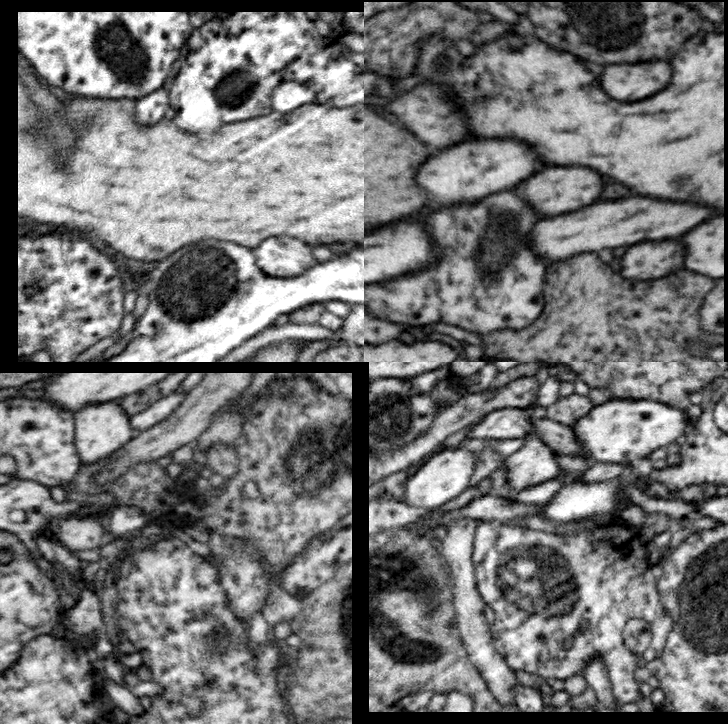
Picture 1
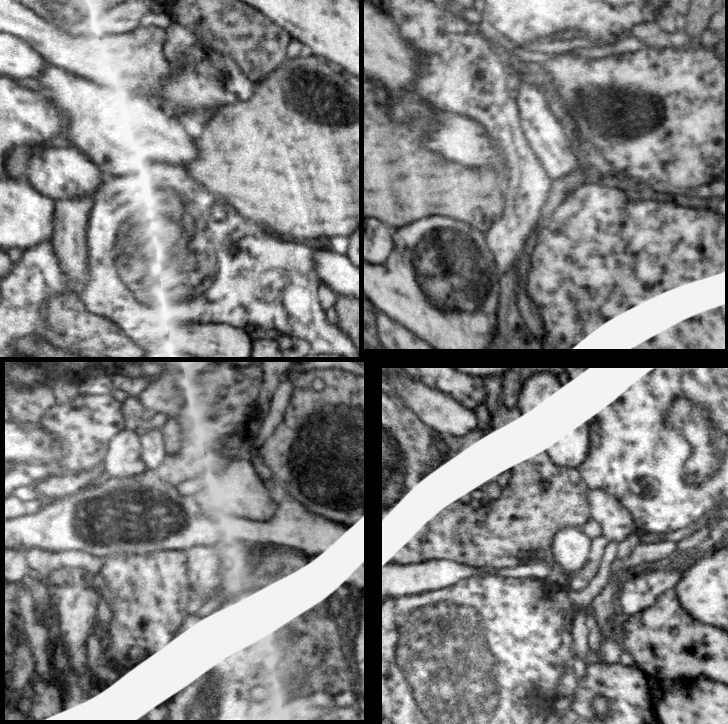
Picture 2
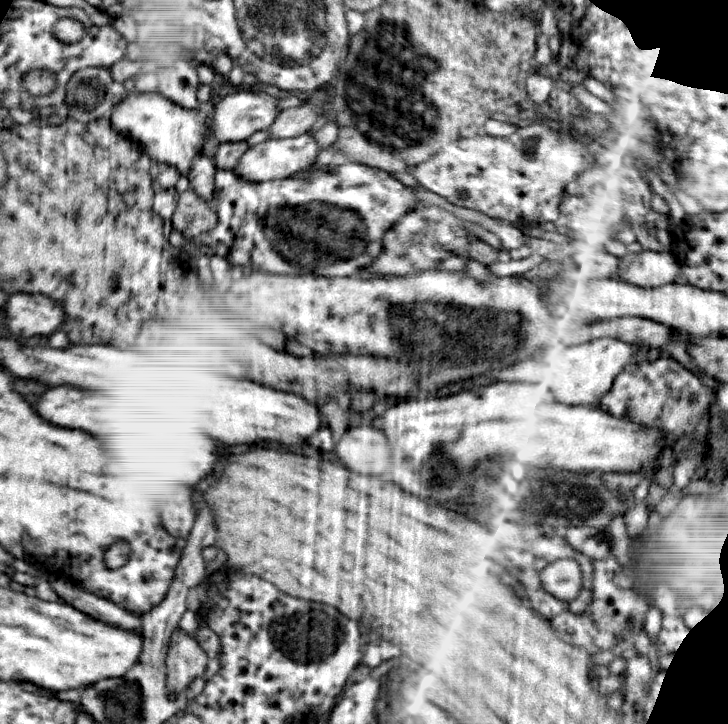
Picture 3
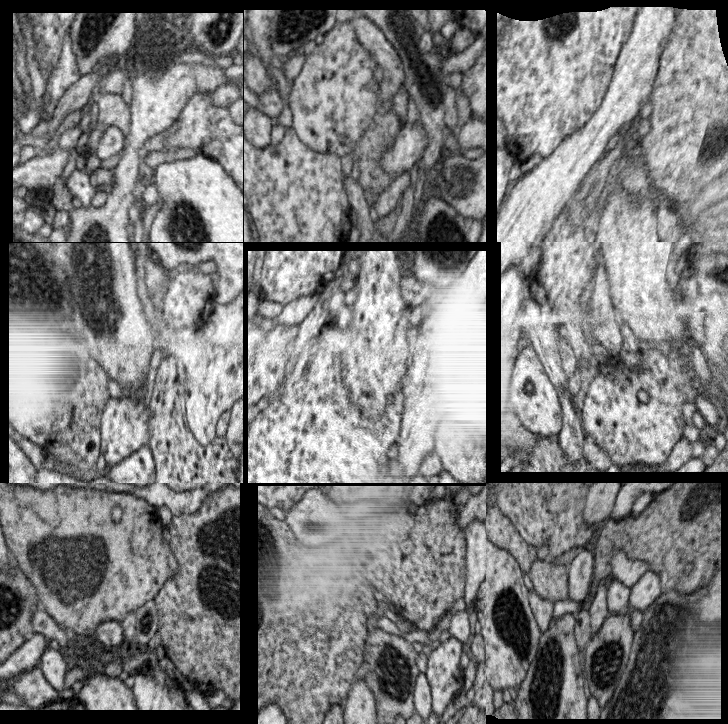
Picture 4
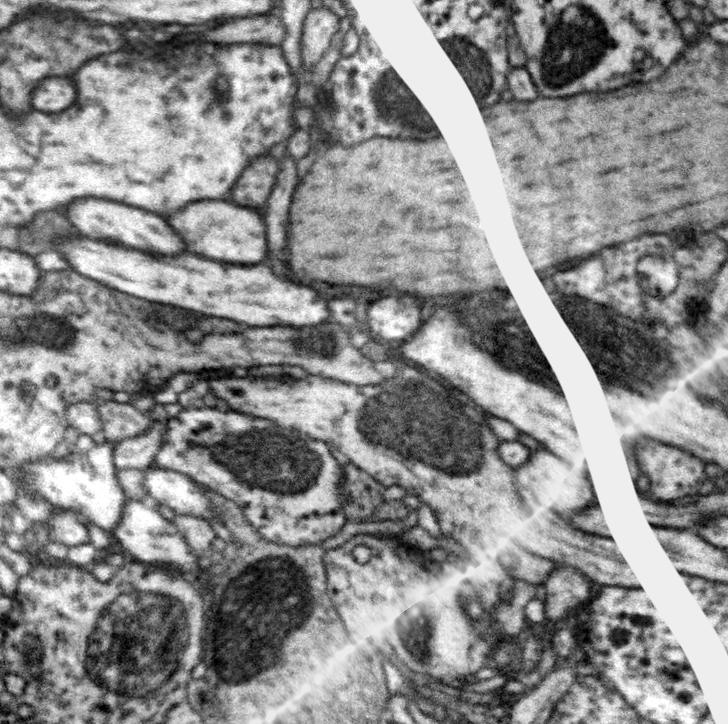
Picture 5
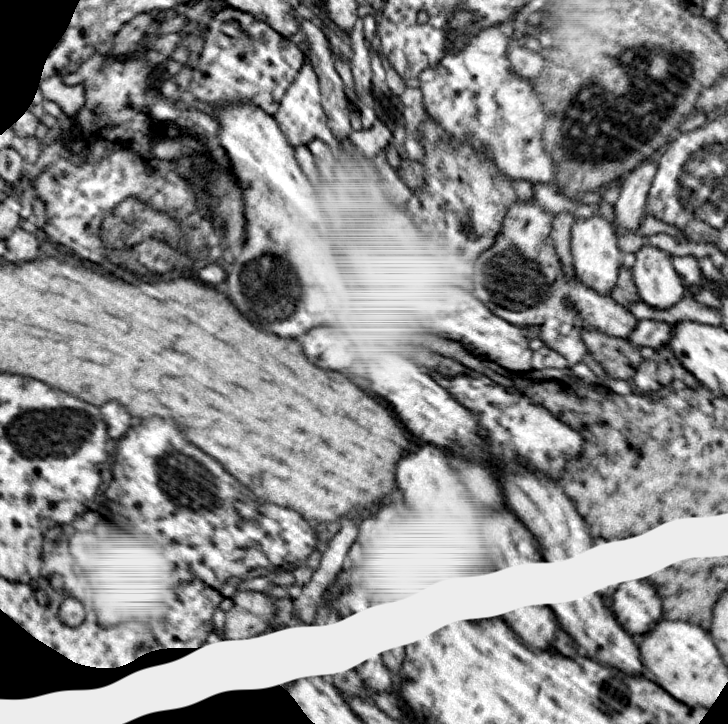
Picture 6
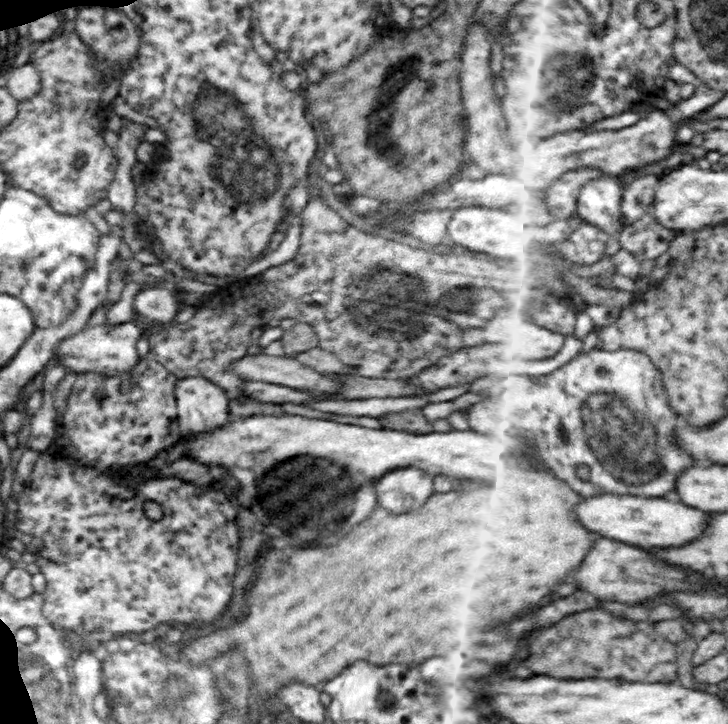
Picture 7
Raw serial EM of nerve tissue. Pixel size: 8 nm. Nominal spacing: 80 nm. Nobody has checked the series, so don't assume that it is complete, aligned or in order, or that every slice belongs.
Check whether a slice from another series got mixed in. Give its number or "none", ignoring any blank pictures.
4

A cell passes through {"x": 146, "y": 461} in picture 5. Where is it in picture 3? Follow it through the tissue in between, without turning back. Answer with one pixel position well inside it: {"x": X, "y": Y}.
{"x": 202, "y": 174}

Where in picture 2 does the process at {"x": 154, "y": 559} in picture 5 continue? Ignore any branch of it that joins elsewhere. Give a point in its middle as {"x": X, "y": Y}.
{"x": 123, "y": 459}

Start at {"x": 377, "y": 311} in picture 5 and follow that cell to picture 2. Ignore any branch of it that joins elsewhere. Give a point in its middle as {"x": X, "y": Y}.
{"x": 372, "y": 242}

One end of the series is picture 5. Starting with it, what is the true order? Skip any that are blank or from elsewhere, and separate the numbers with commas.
5, 3, 6, 1, 7, 2

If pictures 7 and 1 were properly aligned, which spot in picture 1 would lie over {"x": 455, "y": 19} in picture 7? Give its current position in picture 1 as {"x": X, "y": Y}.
{"x": 469, "y": 678}

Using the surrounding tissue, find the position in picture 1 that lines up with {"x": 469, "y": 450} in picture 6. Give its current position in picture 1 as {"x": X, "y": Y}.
{"x": 468, "y": 240}

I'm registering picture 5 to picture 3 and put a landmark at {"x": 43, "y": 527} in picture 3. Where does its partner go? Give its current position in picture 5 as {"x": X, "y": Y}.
{"x": 136, "y": 92}

